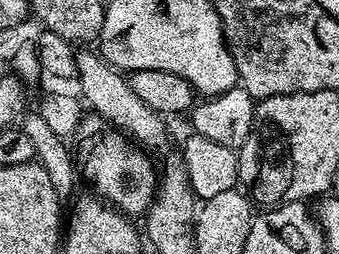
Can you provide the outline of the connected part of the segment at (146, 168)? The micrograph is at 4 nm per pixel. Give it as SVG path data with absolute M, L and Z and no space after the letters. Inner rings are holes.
M93 113L82 118L77 128L75 159L79 164L79 175L90 183L92 194L102 198L110 207L116 207L123 215L144 216L157 194L158 168L148 159L140 146L134 145L118 128L100 115Z

